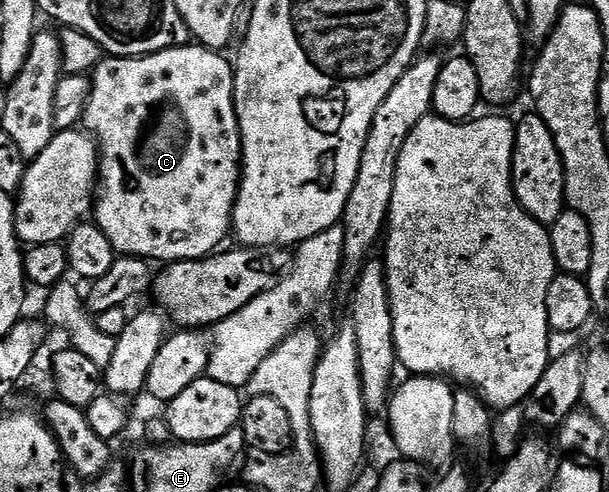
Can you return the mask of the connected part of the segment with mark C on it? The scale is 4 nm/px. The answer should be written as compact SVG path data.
M178 46L176 48L168 48L162 52L153 52L149 56L109 56L102 59L101 63L93 69L91 79L93 81L93 89L89 95L89 100L85 103L85 116L83 119L83 128L88 135L97 141L99 149L99 187L95 192L95 223L98 228L103 230L103 234L111 242L114 252L122 256L139 256L142 260L150 262L172 262L175 260L203 260L206 256L212 256L222 247L221 244L225 240L225 235L230 235L233 226L233 207L237 201L237 188L241 185L241 127L237 121L237 111L235 110L235 102L233 101L233 64L225 61L220 51L203 48L200 46Z

